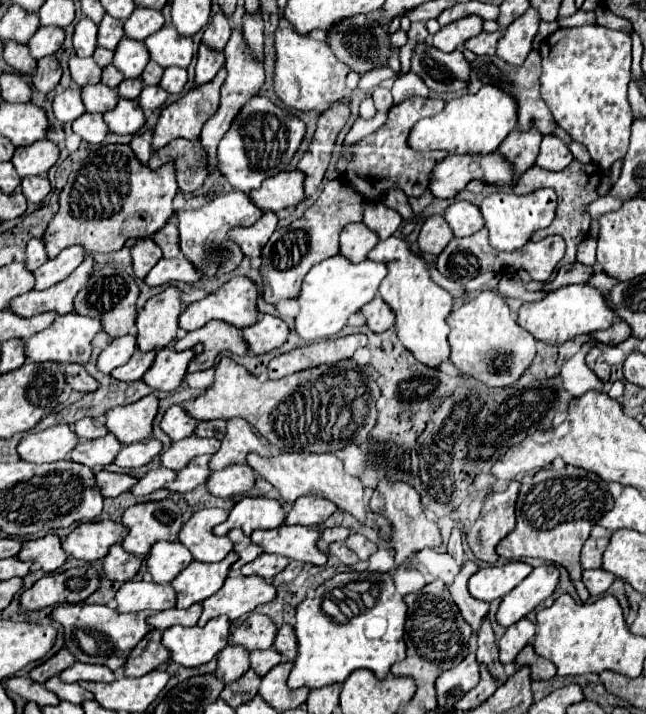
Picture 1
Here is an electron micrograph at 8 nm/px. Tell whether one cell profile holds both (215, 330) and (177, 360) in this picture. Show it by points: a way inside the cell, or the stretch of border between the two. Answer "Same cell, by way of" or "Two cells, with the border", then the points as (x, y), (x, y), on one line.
Two cells, with the border (174, 347), (176, 351), (185, 351), (186, 349), (193, 349), (197, 344), (204, 346), (203, 353), (190, 361), (187, 373)

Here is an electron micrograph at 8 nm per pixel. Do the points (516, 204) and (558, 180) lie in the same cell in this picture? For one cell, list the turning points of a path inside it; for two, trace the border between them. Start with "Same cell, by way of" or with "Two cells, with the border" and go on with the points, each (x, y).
Two cells, with the border (514, 193), (527, 195), (539, 188), (552, 188), (556, 192), (557, 211), (554, 222), (549, 227), (536, 231), (532, 235), (531, 241)

